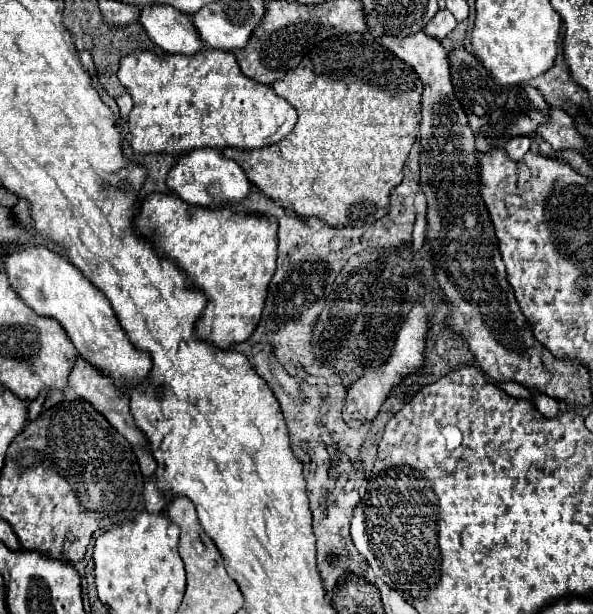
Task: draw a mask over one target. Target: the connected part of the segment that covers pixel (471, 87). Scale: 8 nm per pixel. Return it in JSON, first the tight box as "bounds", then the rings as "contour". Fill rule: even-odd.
{"bounds":[449,47,551,153],"contour":[[[459,47],[453,53],[449,53],[449,61],[455,95],[469,117],[469,125],[475,133],[475,143],[479,151],[485,153],[497,147],[505,147],[511,141],[511,137],[533,137],[537,135],[539,125],[551,119],[551,107],[539,89],[529,85],[501,87],[493,83],[489,77],[485,79],[485,69],[465,47]]]}

